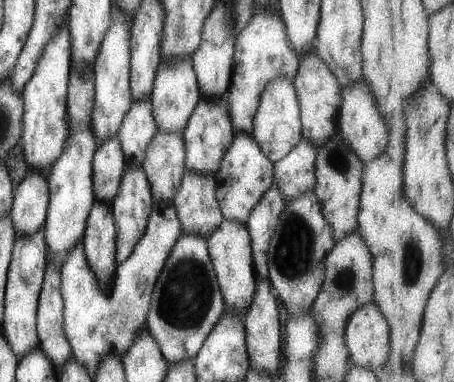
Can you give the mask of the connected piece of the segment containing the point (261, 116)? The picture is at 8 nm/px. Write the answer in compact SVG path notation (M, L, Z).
M276 77L267 82L260 92L256 110L251 120L250 134L257 142L261 153L271 163L278 162L302 138L302 123L300 109L297 103L296 91L292 80L285 77Z

